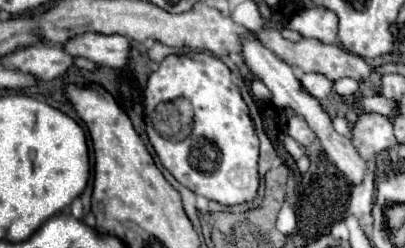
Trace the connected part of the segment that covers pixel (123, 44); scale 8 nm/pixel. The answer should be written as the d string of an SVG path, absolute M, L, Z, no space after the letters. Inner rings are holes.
M82 32L70 36L62 50L70 56L84 56L96 64L106 64L110 68L124 68L130 42L120 34L98 34L98 32Z

